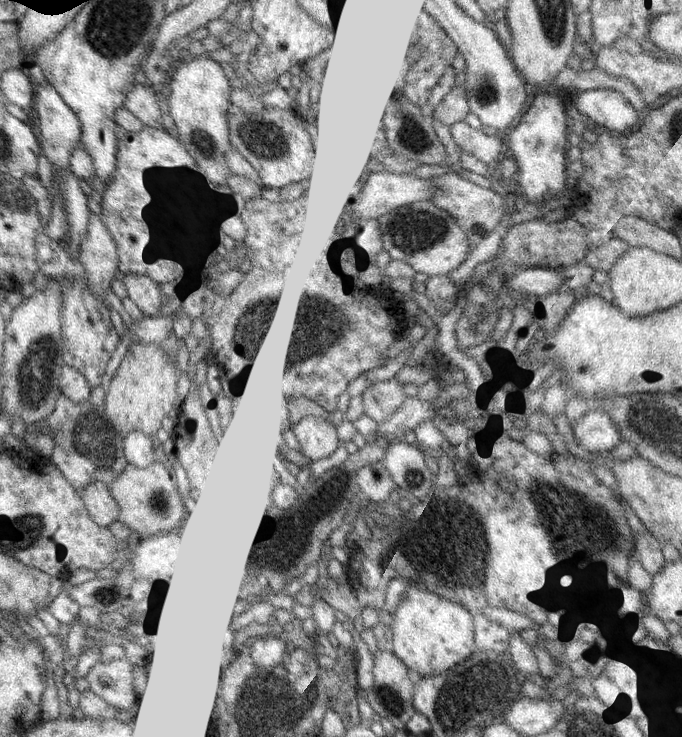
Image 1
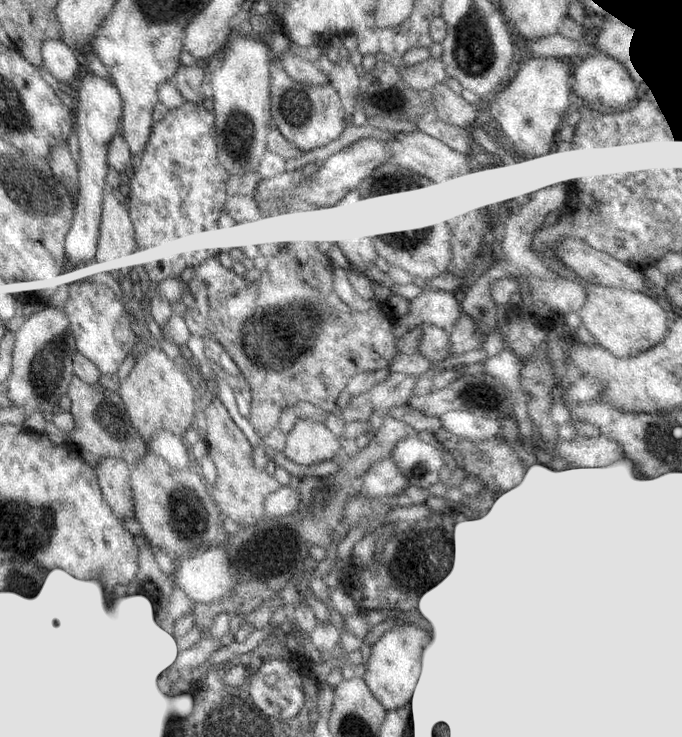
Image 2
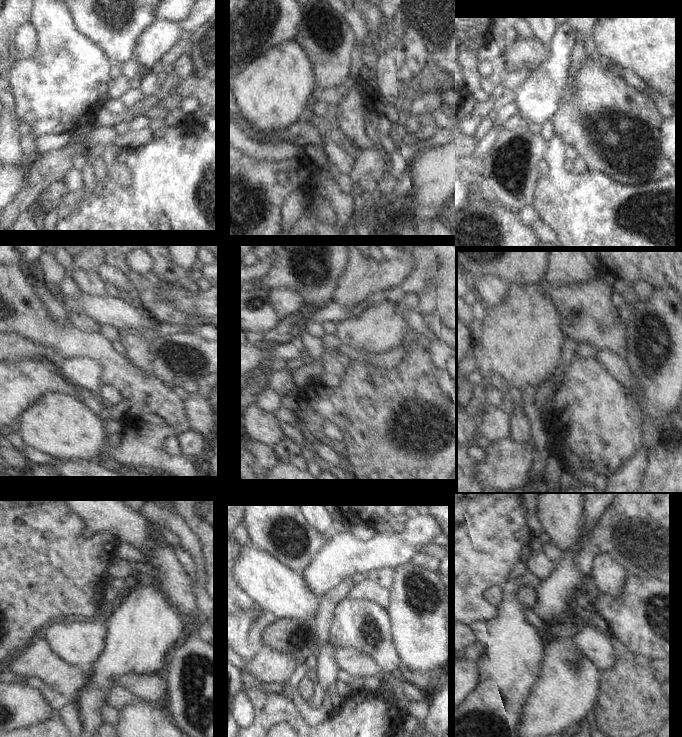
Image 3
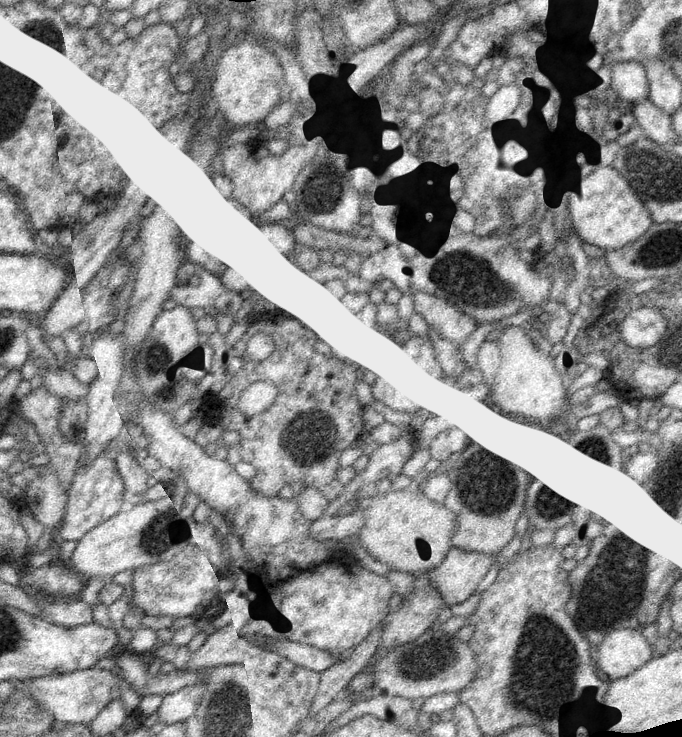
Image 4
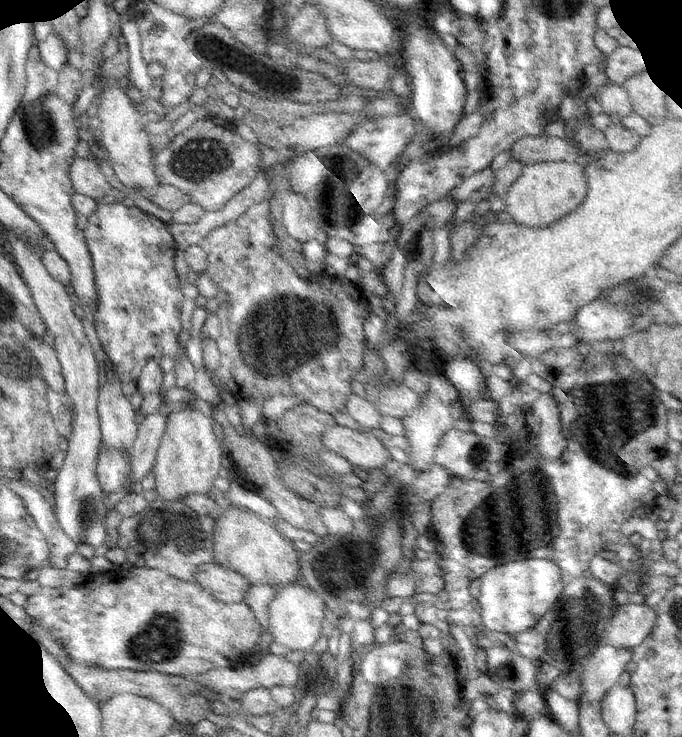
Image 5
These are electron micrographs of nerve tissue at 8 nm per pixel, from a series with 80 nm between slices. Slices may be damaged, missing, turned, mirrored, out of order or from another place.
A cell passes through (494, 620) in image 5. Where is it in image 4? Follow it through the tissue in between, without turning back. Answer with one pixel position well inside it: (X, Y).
(604, 212)

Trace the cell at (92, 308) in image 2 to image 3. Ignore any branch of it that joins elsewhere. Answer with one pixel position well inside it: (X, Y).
(595, 415)

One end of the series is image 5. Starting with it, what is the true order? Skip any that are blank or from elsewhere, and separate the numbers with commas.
5, 1, 2, 3, 4

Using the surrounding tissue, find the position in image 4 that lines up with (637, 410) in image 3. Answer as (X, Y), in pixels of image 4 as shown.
(343, 650)

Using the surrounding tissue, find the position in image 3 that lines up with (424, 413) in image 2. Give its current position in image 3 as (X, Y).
(265, 346)

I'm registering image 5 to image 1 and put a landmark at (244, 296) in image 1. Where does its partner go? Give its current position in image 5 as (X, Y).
(234, 327)

